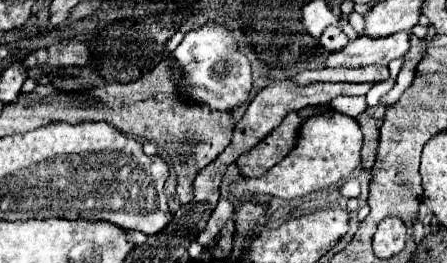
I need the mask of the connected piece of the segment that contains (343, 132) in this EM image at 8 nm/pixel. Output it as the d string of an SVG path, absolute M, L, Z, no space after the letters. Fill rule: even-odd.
M328 109L320 115L310 117L299 128L295 148L289 152L287 158L284 158L261 177L241 178L231 188L231 198L243 200L264 194L291 200L291 198L299 198L303 194L327 190L329 186L337 184L341 178L349 176L353 172L351 168L357 168L361 164L362 147L363 134L357 120L351 116L339 114L333 109Z

